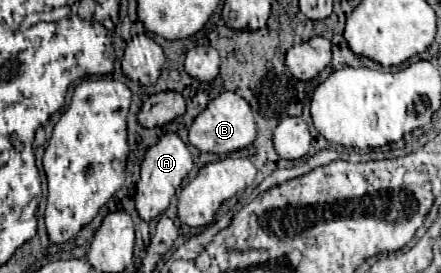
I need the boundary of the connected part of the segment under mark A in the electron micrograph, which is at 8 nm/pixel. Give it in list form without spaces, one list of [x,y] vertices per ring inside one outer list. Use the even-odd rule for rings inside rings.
[[[165,133],[155,145],[151,145],[141,161],[141,179],[137,181],[137,191],[135,191],[139,217],[145,221],[151,221],[161,213],[165,213],[171,197],[175,195],[177,187],[181,185],[181,181],[187,177],[191,169],[193,169],[191,153],[177,133]]]

